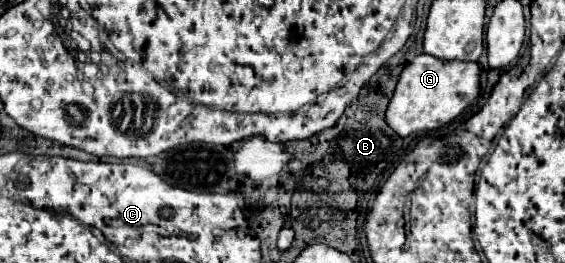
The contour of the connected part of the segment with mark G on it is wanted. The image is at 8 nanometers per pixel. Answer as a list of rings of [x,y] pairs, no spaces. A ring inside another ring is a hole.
[[[419,54],[411,64],[407,64],[399,76],[397,88],[393,92],[393,98],[387,106],[385,120],[387,124],[399,134],[409,136],[419,130],[435,130],[445,124],[449,124],[453,118],[457,118],[481,92],[481,68],[477,62],[463,62],[463,60],[441,60],[431,54]],[[459,94],[465,96],[465,100],[459,100]]]

